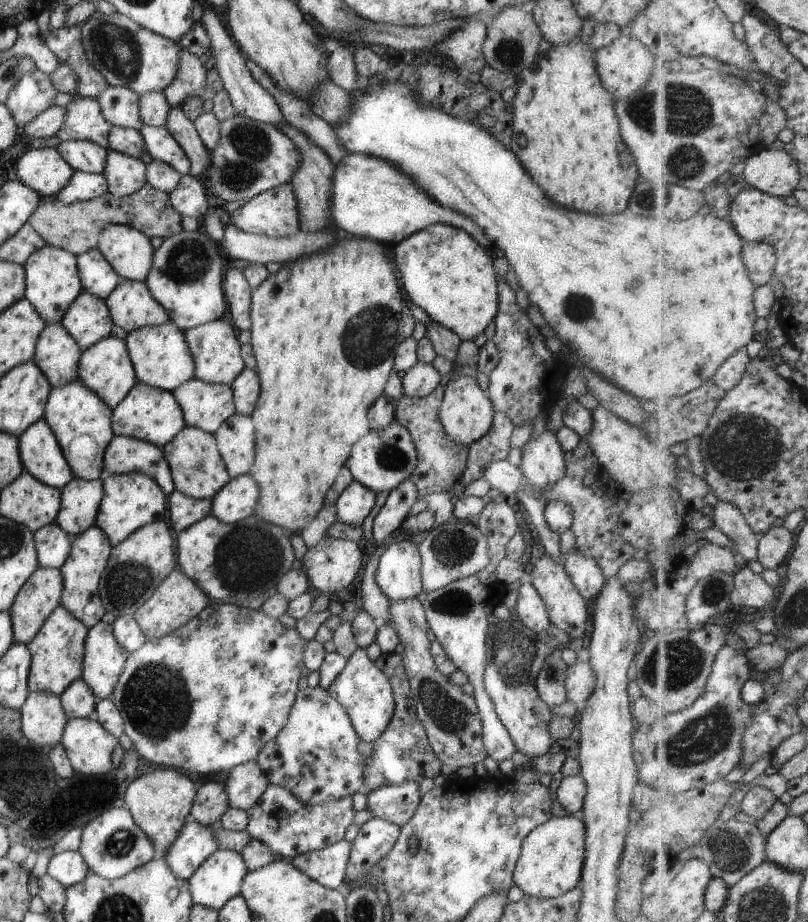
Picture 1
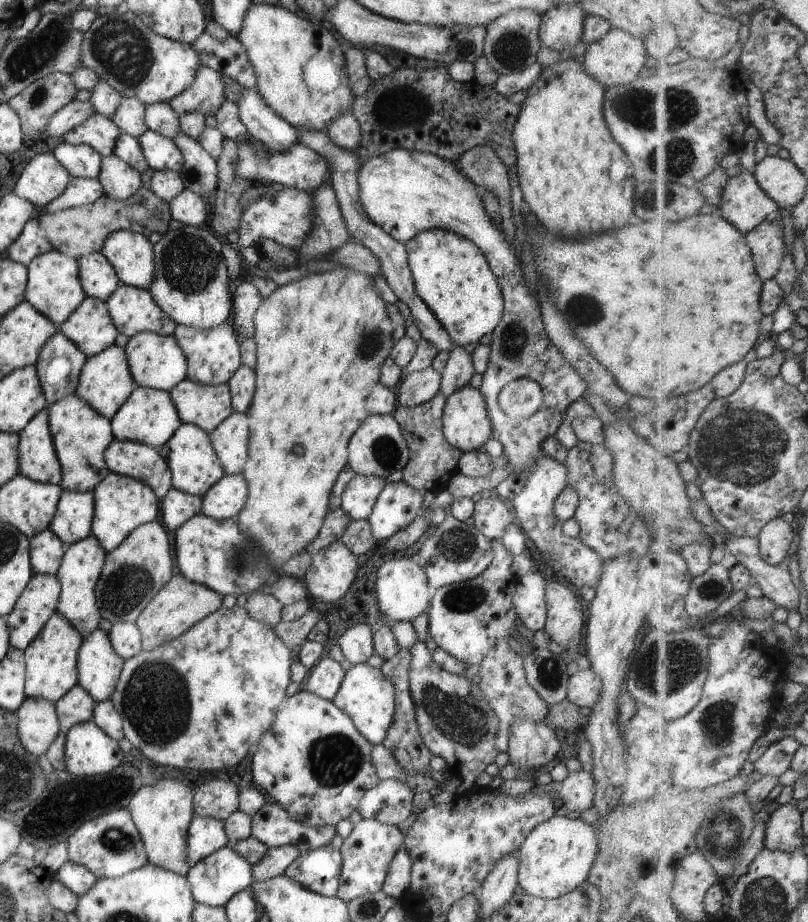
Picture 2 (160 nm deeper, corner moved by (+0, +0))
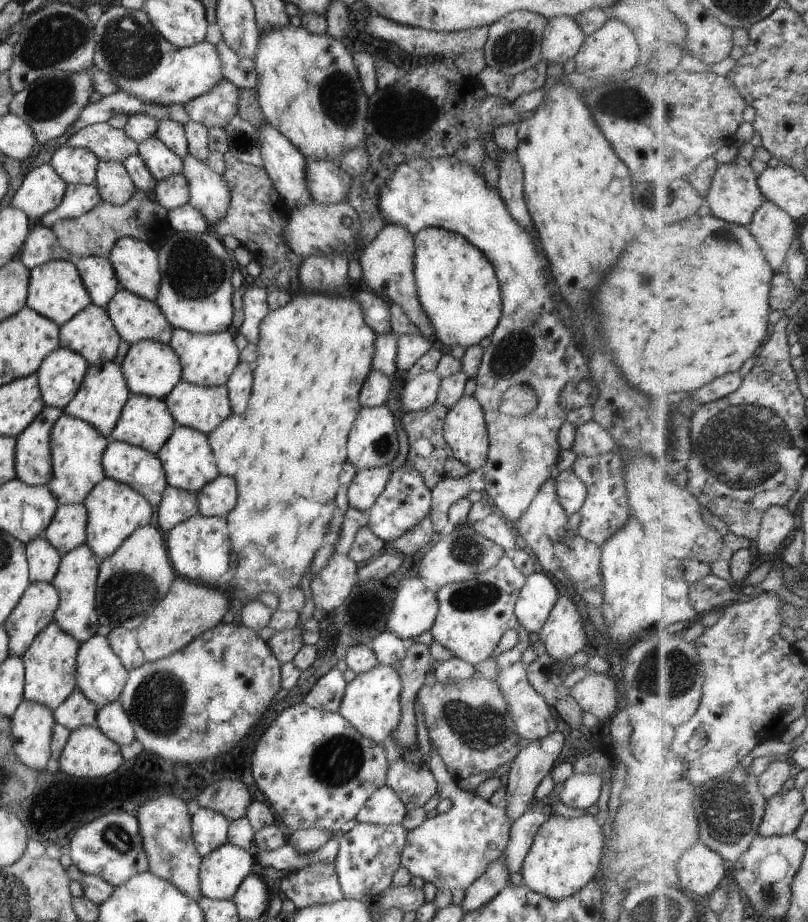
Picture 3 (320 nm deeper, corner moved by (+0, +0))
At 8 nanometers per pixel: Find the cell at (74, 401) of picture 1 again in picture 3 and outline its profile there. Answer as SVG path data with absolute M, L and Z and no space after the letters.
M63 412L51 426L49 436L52 470L51 480L45 486L55 496L57 505L82 504L91 488L105 478L101 468L101 458L109 439L105 439L91 424L79 418L67 416Z

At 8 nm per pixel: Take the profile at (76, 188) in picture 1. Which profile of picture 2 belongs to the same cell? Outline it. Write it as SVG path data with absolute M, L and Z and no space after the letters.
M71 177L63 192L45 205L45 210L48 213L52 213L71 207L91 204L103 194L101 183L97 179Z

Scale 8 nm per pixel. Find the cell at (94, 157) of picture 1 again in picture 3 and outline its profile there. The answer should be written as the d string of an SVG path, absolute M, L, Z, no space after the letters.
M64 145L57 148L49 160L49 164L55 168L65 185L94 183L98 162L91 150Z

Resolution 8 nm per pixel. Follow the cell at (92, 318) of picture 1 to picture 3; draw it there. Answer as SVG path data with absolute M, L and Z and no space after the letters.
M89 302L58 327L59 345L77 352L88 364L112 360L120 337L103 307Z

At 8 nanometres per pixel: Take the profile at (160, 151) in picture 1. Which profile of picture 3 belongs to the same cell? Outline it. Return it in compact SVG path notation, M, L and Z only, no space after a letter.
M155 135L137 143L136 152L155 180L182 172L182 159L175 152L171 152Z

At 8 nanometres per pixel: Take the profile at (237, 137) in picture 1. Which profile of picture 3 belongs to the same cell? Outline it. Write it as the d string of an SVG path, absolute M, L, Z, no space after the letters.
M305 159L307 192L317 204L347 201L350 177L331 160Z

